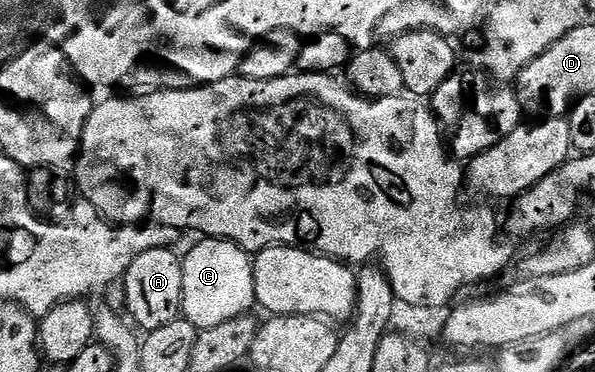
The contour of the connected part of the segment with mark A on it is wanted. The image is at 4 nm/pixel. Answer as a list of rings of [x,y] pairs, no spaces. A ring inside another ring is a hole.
[[[170,247],[150,249],[138,256],[122,276],[124,299],[133,319],[131,322],[137,328],[144,327],[145,332],[162,329],[162,325],[170,325],[170,321],[181,318],[184,309],[184,260],[176,253]]]

